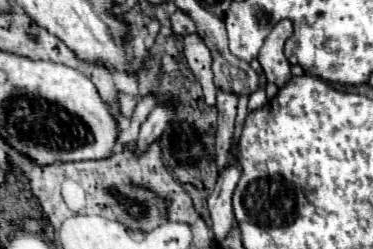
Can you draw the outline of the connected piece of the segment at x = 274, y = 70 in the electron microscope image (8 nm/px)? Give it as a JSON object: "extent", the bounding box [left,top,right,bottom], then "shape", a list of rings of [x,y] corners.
{"extent":[258,20,292,88],"shape":[[[280,20],[270,36],[266,36],[264,46],[260,48],[258,62],[268,78],[268,82],[274,82],[278,88],[282,88],[290,80],[290,62],[284,56],[284,42],[292,36],[292,22]]]}

